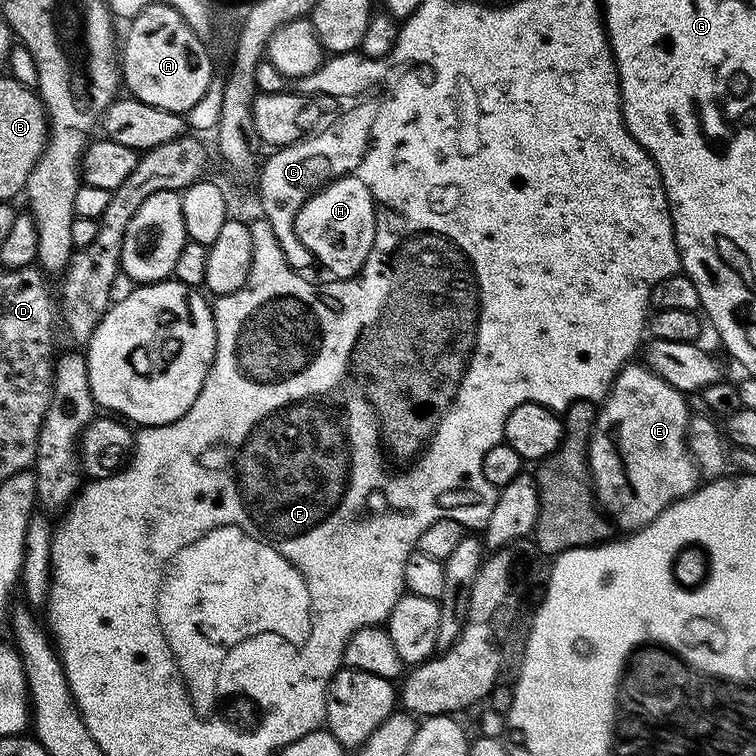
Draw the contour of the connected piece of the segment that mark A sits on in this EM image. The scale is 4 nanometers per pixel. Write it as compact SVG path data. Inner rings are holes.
M149 2L142 11L131 17L128 33L123 33L122 47L118 52L122 84L129 88L131 95L150 106L158 106L162 110L170 110L187 114L198 103L202 94L214 83L212 76L212 56L208 53L205 41L192 29L182 14L172 5L165 2Z

